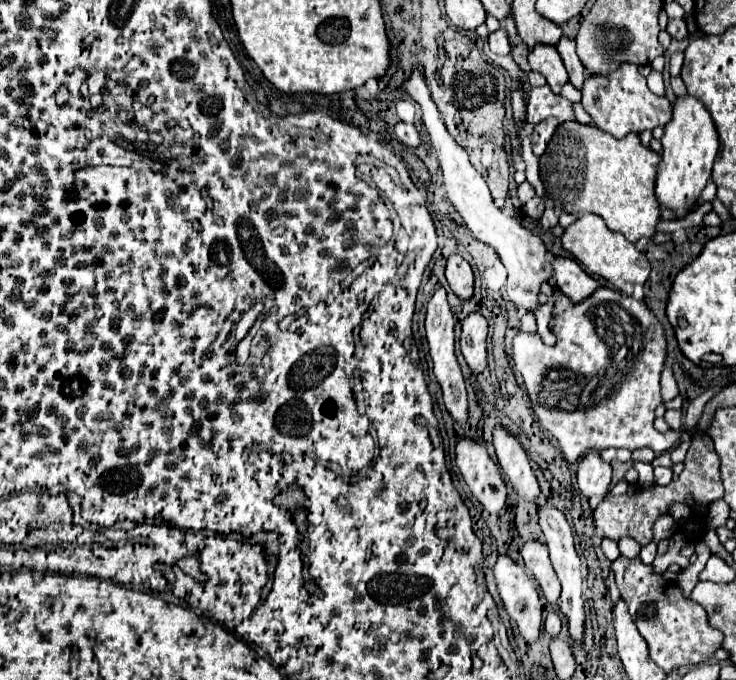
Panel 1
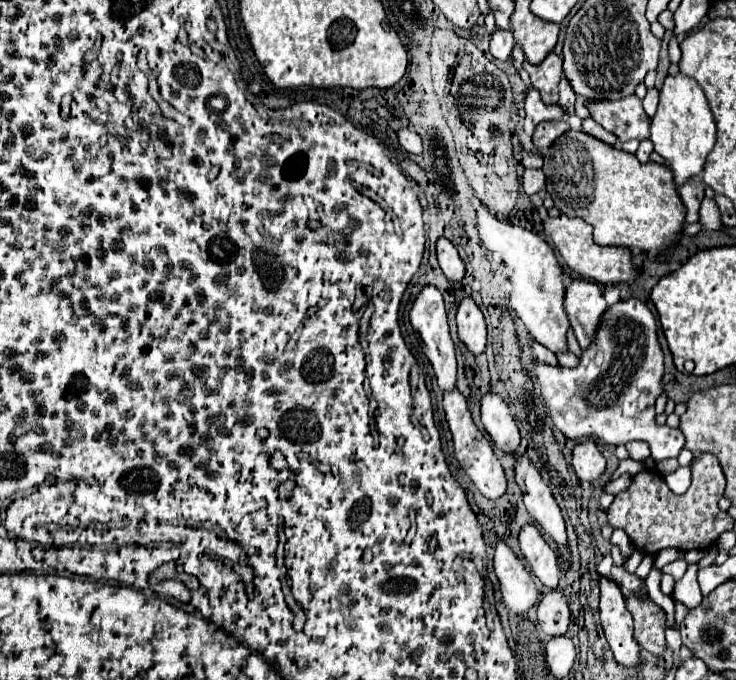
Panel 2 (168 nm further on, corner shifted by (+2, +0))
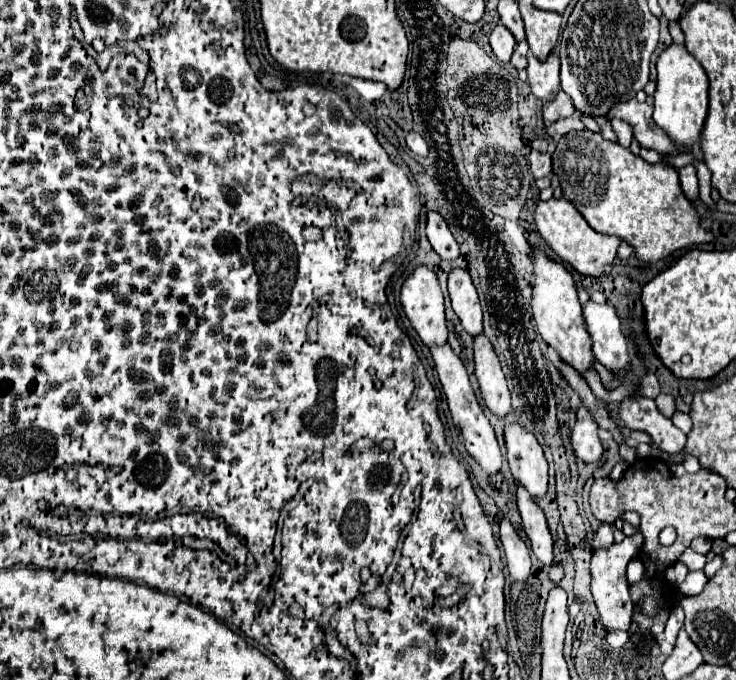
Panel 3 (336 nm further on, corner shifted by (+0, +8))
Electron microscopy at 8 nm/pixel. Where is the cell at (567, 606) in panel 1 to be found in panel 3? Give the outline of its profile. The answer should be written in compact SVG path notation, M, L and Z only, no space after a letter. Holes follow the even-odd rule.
M506 423L504 443L514 479L518 479L530 495L542 497L548 485L548 463L536 437L520 423Z

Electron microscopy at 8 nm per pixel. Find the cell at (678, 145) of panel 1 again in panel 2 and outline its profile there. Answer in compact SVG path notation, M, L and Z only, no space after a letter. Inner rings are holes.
M682 73L674 77L670 75L666 77L664 87L660 89L658 111L652 117L650 139L654 143L654 151L668 161L668 167L672 169L672 175L674 175L674 183L678 187L702 173L706 157L716 145L716 123L708 107L706 95L694 79Z

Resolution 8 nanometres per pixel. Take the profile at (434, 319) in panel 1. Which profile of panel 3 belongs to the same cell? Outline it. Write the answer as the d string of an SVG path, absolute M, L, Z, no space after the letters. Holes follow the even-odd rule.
M420 265L404 279L402 289L400 289L400 303L404 307L406 317L410 319L412 327L416 329L416 333L420 335L420 339L426 345L444 345L446 343L448 327L446 327L446 319L444 319L444 297L442 297L438 277L432 269Z

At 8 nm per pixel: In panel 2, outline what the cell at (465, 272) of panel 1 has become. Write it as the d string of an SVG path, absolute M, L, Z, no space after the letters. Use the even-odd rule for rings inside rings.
M442 237L442 239L438 239L436 251L438 251L438 263L440 263L442 273L448 277L448 281L460 283L466 275L466 267L464 267L462 257L458 255L456 247L448 239Z

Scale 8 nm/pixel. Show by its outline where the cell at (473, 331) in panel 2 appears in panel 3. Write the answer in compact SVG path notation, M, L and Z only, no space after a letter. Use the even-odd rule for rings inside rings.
M452 269L448 273L448 293L452 309L458 315L462 327L470 335L482 333L482 309L476 287L466 269Z

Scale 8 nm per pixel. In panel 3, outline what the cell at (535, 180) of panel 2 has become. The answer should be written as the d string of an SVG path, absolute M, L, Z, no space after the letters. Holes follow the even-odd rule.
M532 149L530 155L528 155L528 163L530 163L530 171L536 179L552 175L552 157L550 157L550 153L540 153L540 151Z

